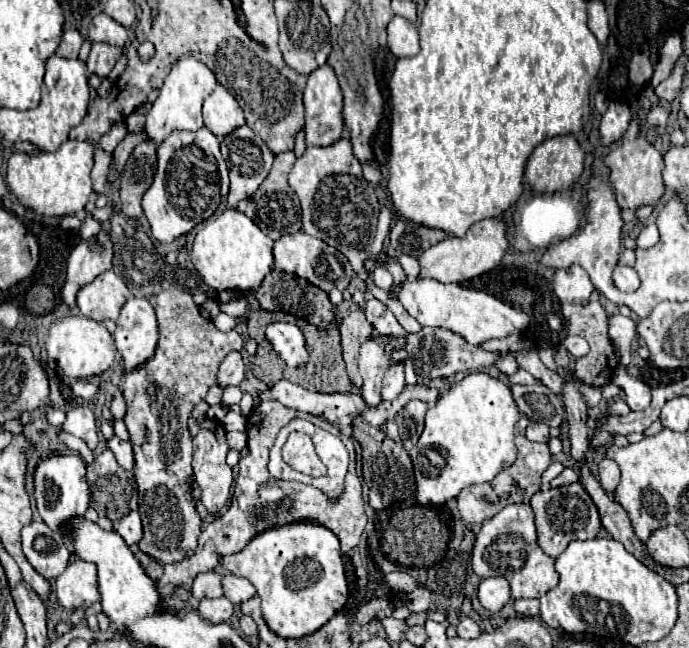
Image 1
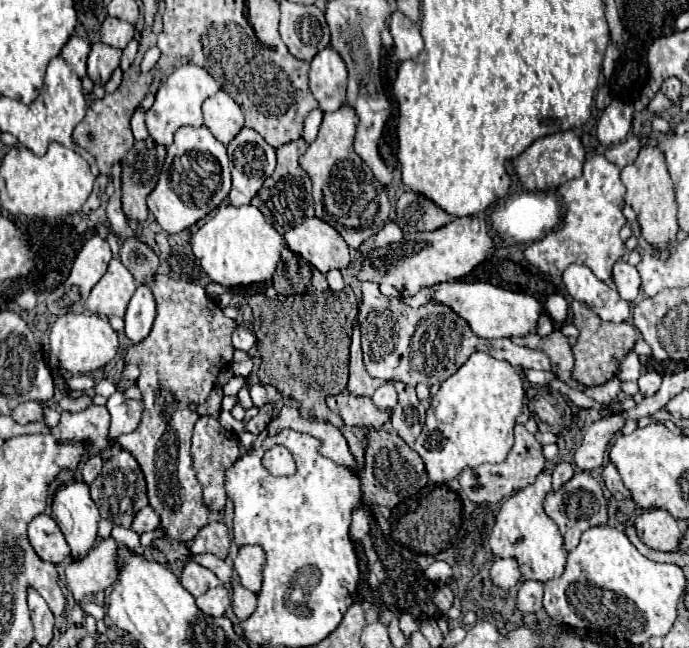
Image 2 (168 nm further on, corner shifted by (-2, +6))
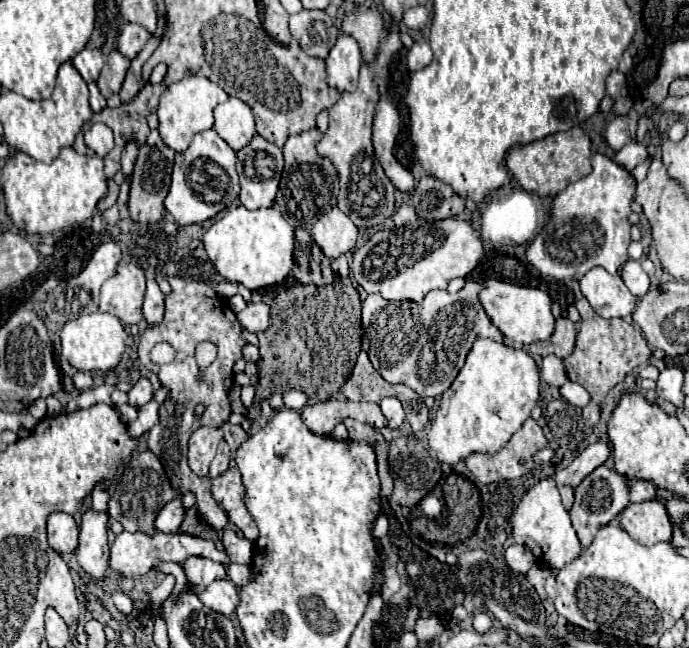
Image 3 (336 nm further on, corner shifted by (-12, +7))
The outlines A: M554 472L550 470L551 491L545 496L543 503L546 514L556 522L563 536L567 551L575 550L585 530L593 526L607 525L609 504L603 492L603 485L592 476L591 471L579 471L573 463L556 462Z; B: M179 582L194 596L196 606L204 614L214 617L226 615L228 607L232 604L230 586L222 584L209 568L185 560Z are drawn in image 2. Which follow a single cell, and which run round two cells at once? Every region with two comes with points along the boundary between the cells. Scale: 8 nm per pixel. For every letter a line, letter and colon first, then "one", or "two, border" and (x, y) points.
A: two, border (576, 470), (567, 481), (555, 491), (551, 491)
B: two, border (222, 584), (208, 588), (195, 599)

